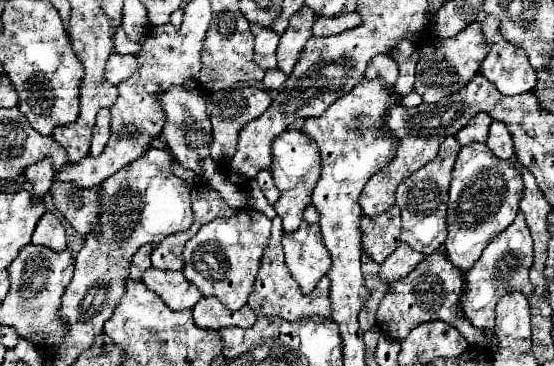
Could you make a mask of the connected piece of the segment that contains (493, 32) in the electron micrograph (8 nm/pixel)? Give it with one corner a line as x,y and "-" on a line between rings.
486,16
482,20
486,40
492,44
480,72
494,82
502,94
524,94
536,84
536,70
528,64
528,56
522,48
510,44
498,32
498,18

